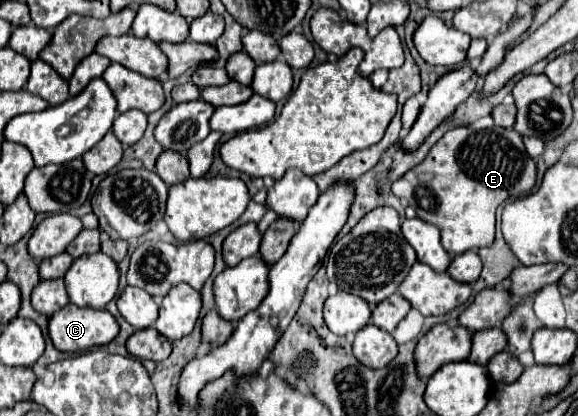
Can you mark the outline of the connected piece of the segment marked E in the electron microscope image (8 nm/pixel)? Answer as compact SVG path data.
M455 127L431 147L423 163L409 169L391 189L417 211L419 219L441 231L441 245L449 255L459 255L473 247L489 247L495 239L497 207L513 195L531 191L533 185L535 161L527 155L517 131Z

